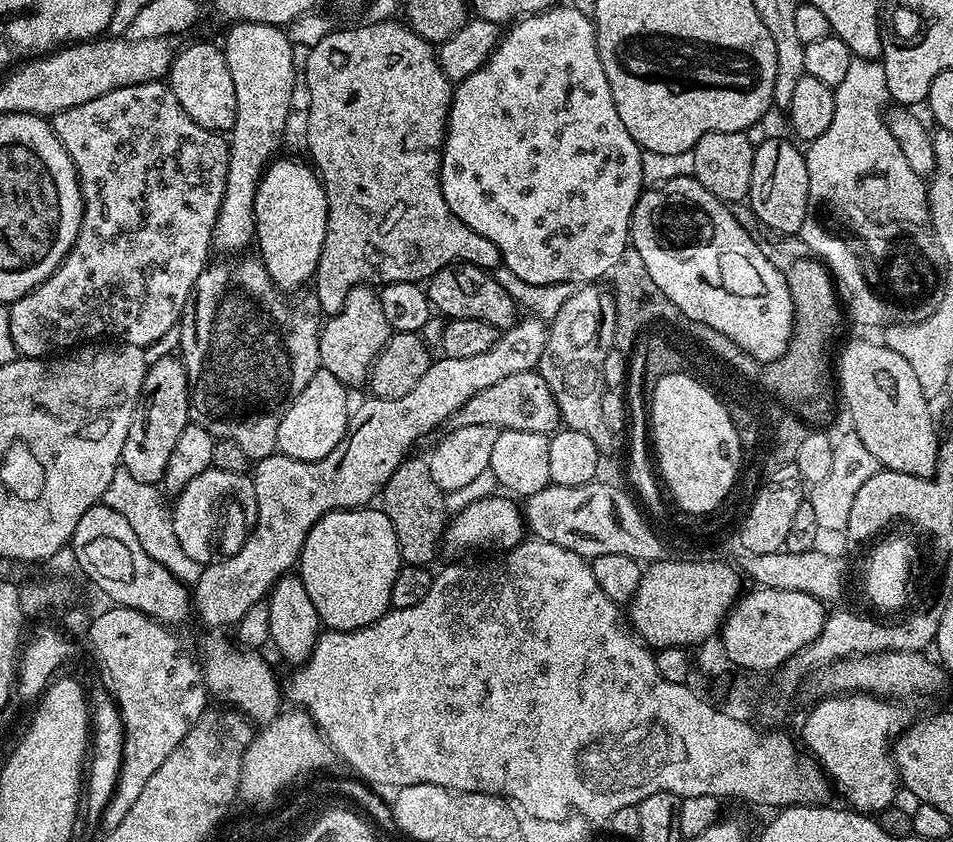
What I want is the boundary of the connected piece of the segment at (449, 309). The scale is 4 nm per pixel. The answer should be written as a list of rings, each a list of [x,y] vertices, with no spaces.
[[[457,262],[447,264],[437,270],[432,279],[427,281],[428,302],[439,315],[448,320],[458,318],[478,318],[482,322],[490,322],[498,330],[513,328],[518,319],[518,305],[502,286],[498,286],[495,275],[487,268],[479,268],[476,264]]]

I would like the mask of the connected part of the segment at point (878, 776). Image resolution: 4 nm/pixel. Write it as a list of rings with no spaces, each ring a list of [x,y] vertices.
[[[854,692],[851,694],[837,694],[835,696],[826,696],[815,701],[816,704],[808,712],[808,717],[804,720],[804,744],[803,747],[807,749],[813,760],[820,765],[824,770],[824,775],[828,777],[829,781],[840,791],[841,801],[846,802],[847,807],[862,812],[865,814],[879,814],[884,808],[893,807],[896,796],[896,788],[898,789],[898,777],[896,774],[896,764],[892,761],[892,745],[896,737],[901,736],[908,728],[909,724],[913,723],[914,716],[911,716],[906,709],[903,708],[903,703],[897,702],[892,698],[881,698],[878,696],[869,696],[866,692]]]

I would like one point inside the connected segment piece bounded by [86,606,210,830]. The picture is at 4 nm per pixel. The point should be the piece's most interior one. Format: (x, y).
(160, 692)

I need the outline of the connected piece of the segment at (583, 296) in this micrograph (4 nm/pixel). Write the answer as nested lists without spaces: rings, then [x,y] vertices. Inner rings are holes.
[[[589,282],[577,287],[572,296],[562,302],[562,310],[550,321],[546,350],[542,350],[542,358],[538,365],[540,377],[550,386],[554,394],[554,402],[558,402],[558,410],[563,427],[578,430],[578,434],[586,434],[594,441],[594,446],[608,450],[616,444],[617,437],[606,426],[606,418],[602,414],[602,394],[606,391],[602,370],[606,367],[606,354],[613,347],[613,328],[615,326],[615,302],[600,282]]]

